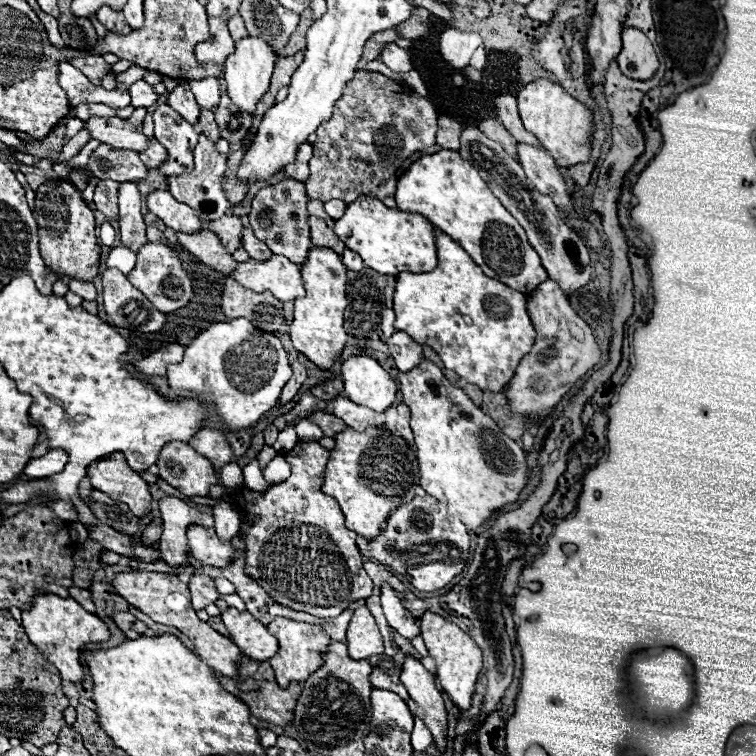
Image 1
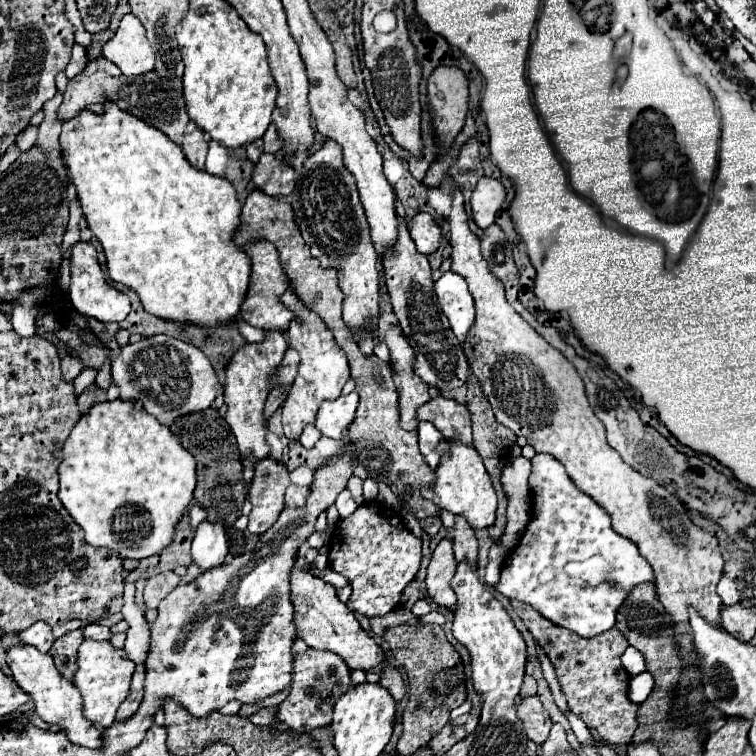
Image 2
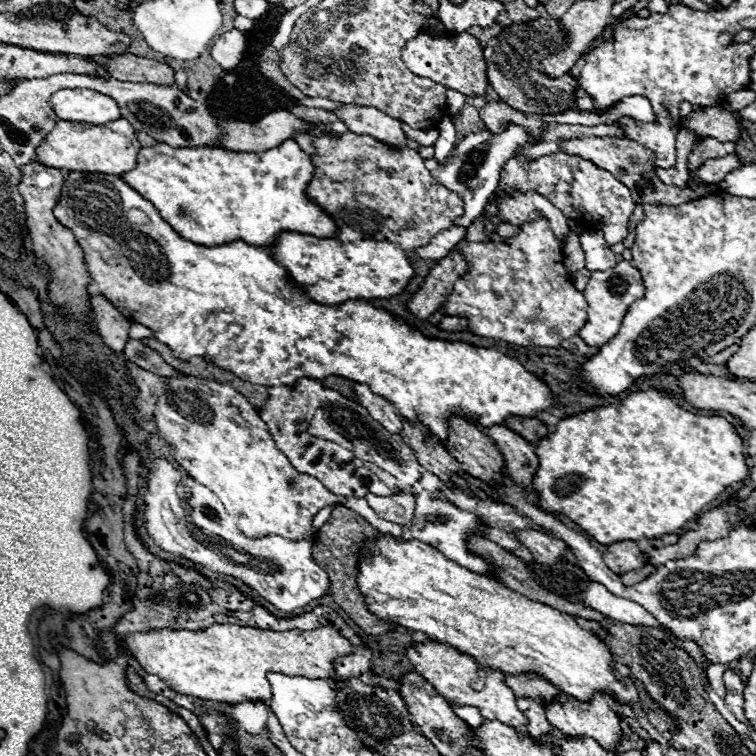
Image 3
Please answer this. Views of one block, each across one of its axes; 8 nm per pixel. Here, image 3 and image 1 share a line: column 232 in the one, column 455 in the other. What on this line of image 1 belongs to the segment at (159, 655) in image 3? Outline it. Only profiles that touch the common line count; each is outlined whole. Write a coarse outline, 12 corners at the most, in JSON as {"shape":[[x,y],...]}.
{"shape":[[438,614],[420,618],[442,690],[472,706],[482,650]]}

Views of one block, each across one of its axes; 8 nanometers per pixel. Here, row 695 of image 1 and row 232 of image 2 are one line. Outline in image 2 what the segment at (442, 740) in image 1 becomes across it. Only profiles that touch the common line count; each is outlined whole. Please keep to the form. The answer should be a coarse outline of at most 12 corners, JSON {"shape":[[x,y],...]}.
{"shape":[[426,212],[408,224],[408,232],[422,254],[440,246],[440,226]]}

